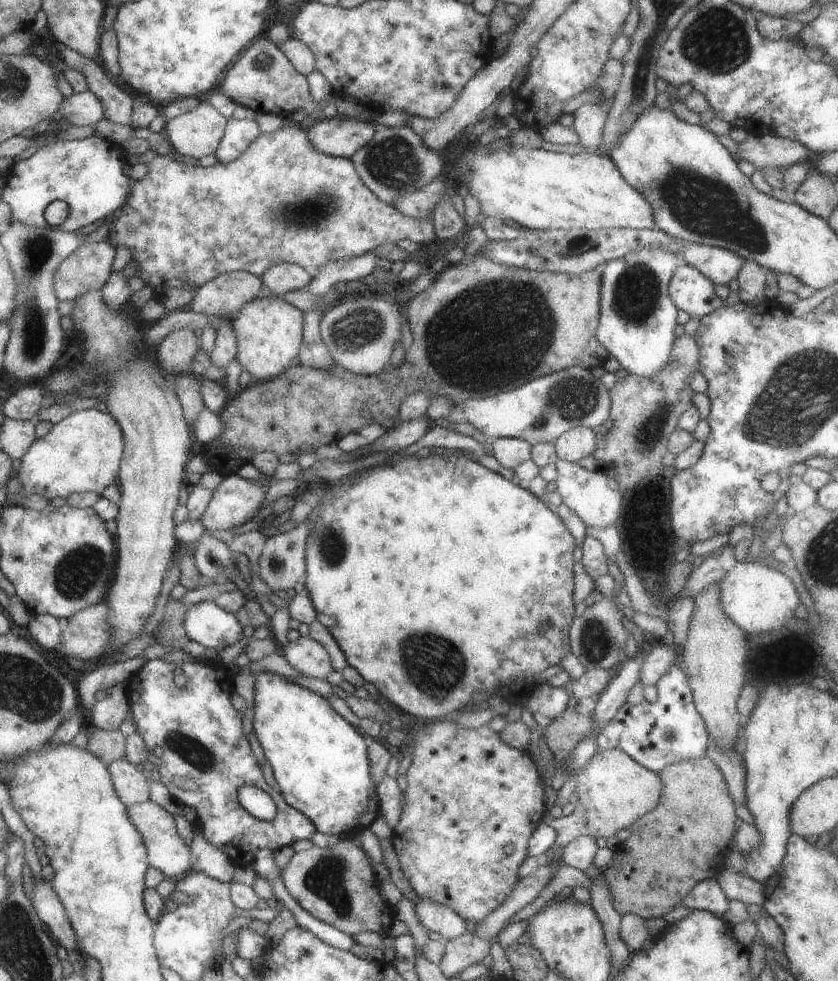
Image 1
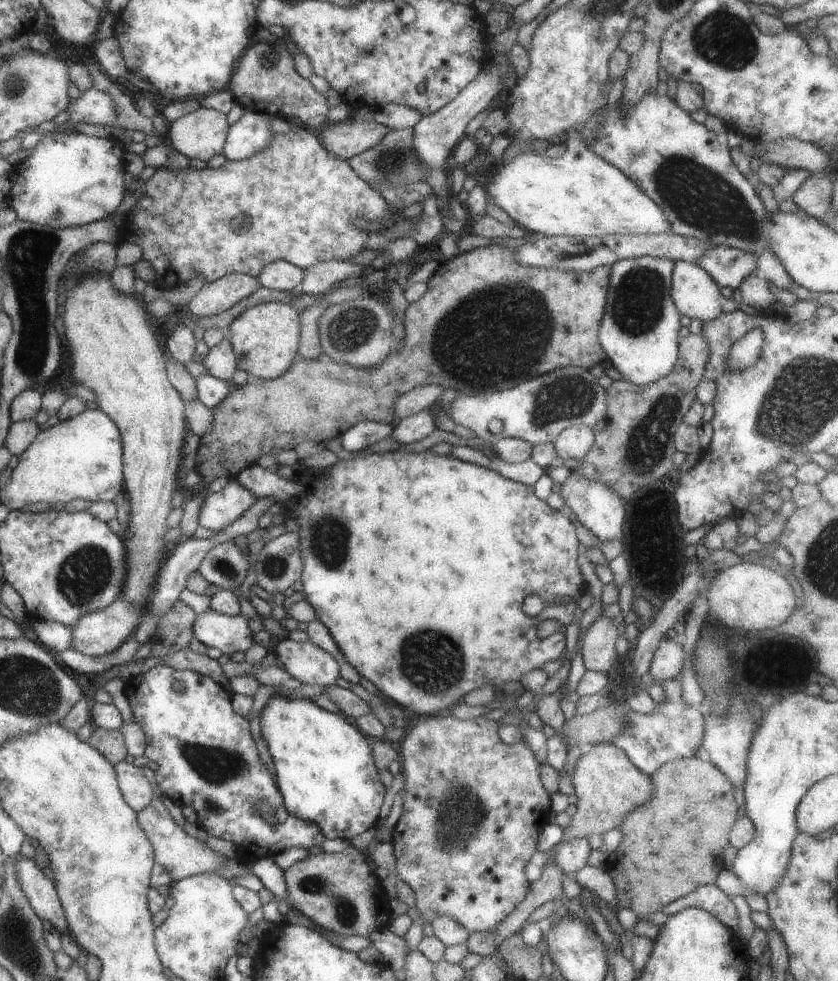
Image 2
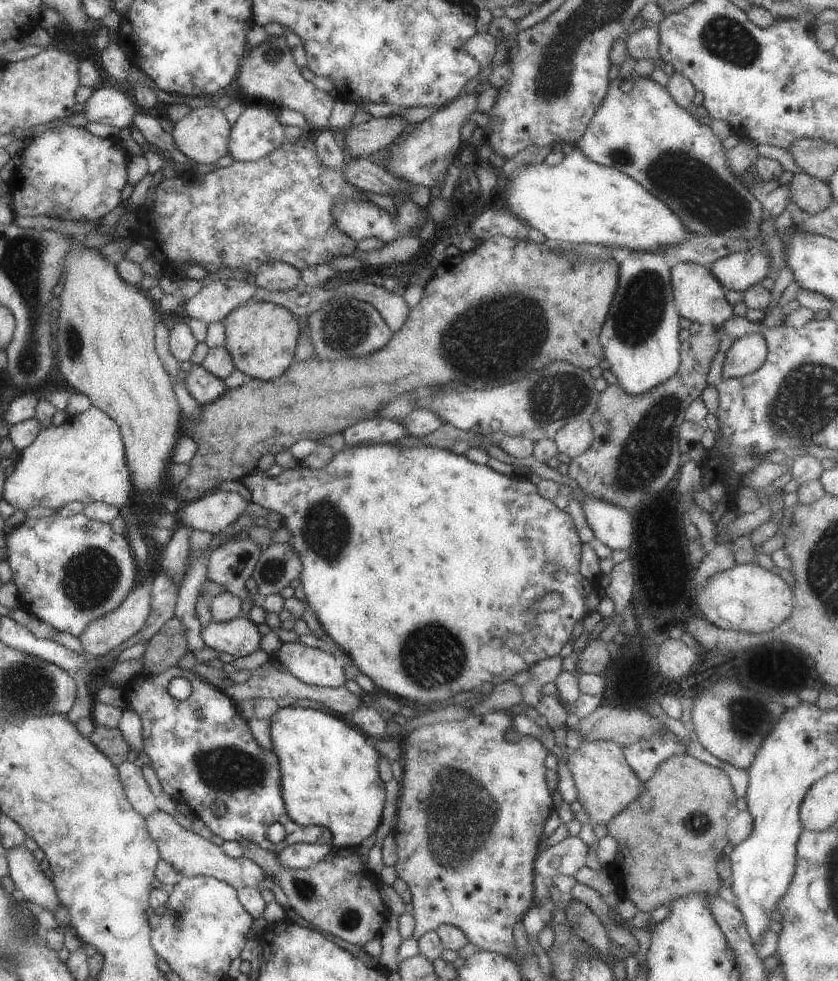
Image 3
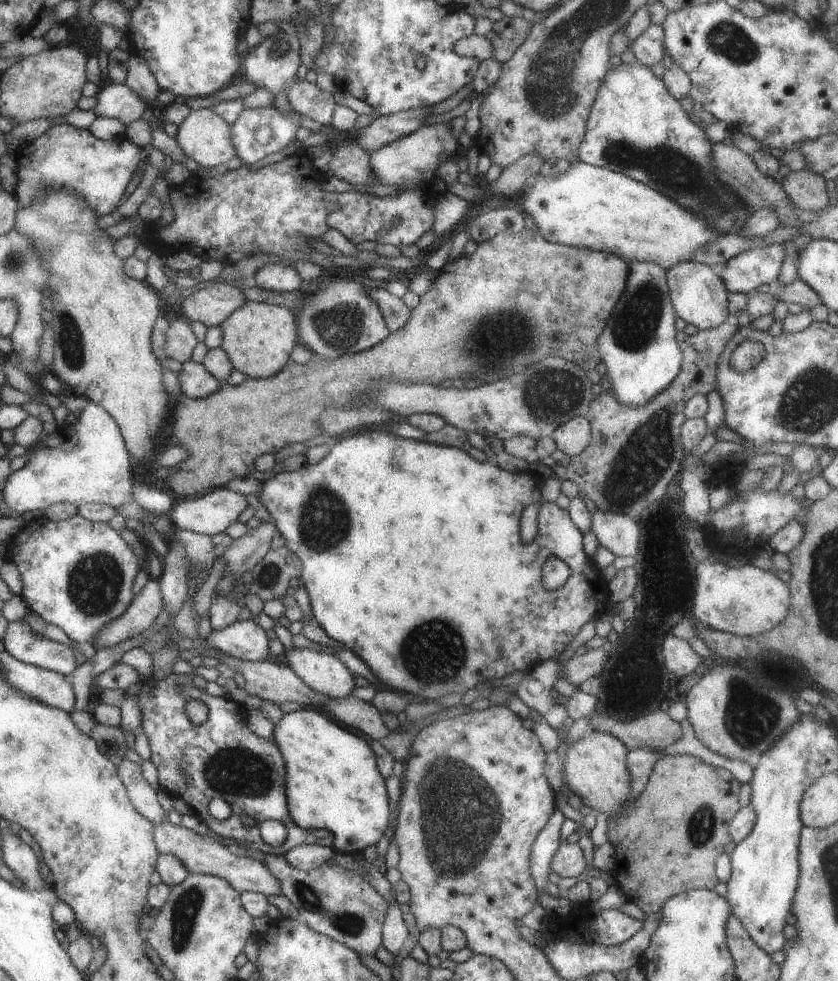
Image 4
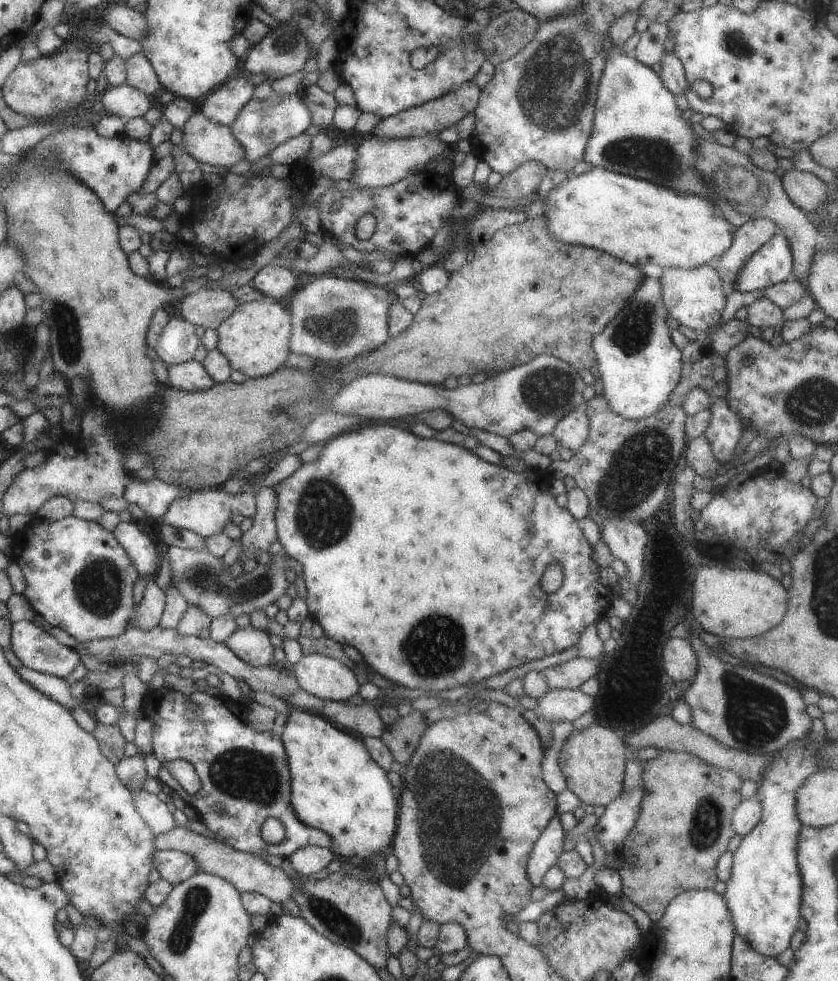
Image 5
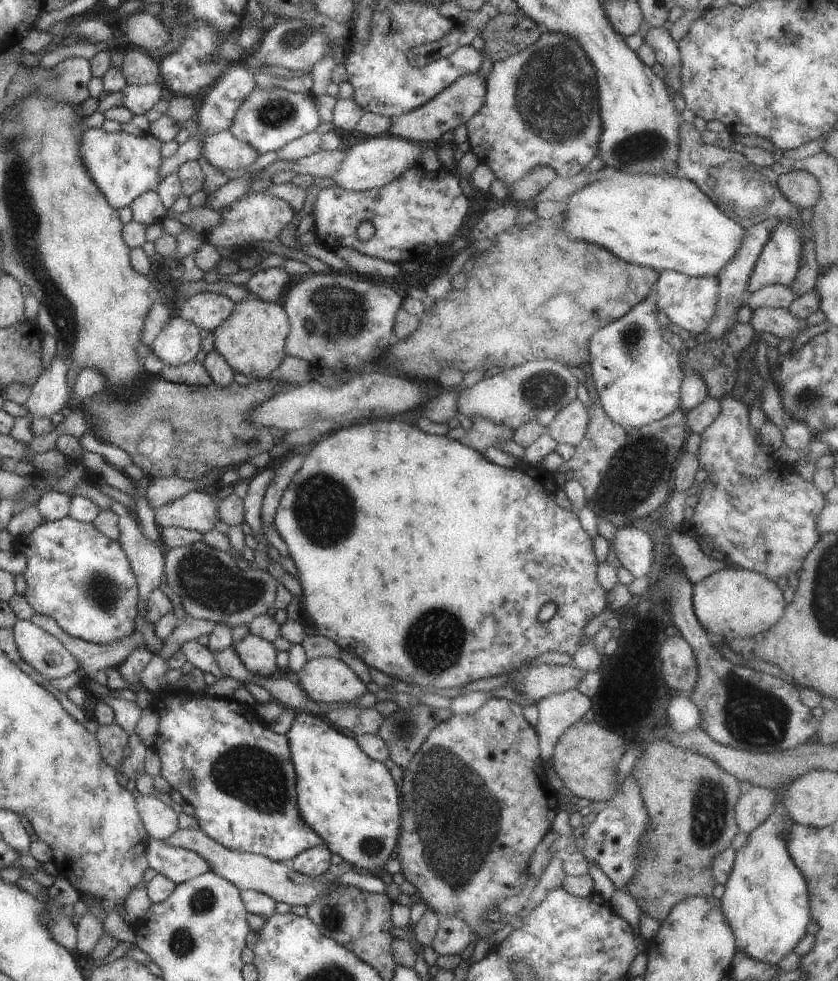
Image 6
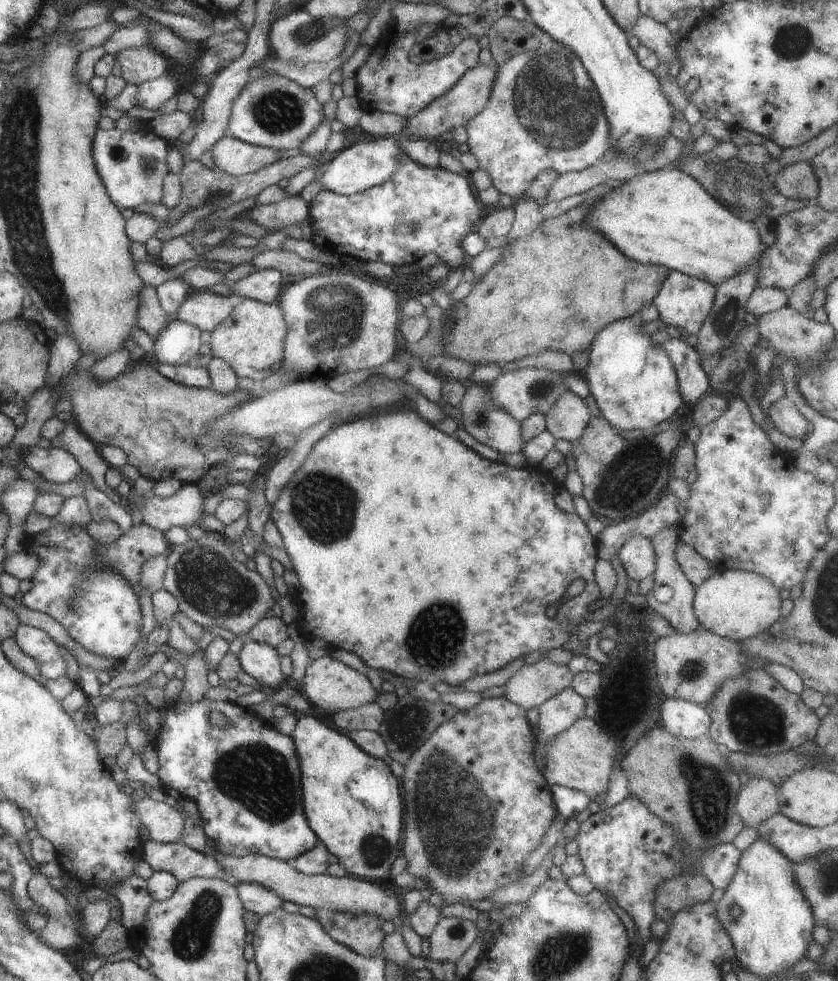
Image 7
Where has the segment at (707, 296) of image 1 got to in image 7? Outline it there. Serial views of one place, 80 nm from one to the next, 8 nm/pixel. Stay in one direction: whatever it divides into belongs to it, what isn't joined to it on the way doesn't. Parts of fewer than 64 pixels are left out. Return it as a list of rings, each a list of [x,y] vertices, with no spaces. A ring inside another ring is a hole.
[[[668,271],[659,285],[657,294],[652,298],[652,303],[657,309],[658,318],[664,324],[671,324],[681,332],[695,335],[706,319],[706,314],[709,314],[715,293],[716,287],[713,283],[696,279],[677,271]]]

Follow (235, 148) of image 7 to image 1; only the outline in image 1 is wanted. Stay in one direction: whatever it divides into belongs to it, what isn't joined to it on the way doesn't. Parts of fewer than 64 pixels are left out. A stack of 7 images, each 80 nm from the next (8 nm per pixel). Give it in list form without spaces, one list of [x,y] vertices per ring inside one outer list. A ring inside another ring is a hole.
[[[200,100],[190,111],[166,120],[161,132],[175,153],[200,159],[216,150],[226,122],[208,102]]]

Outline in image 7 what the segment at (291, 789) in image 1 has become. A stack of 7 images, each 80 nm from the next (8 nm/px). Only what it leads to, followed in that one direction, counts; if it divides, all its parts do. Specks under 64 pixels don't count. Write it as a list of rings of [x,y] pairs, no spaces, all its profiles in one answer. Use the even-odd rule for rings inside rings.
[[[313,716],[297,717],[292,738],[296,757],[300,770],[300,791],[302,794],[302,809],[307,821],[309,830],[317,837],[317,842],[321,843],[329,854],[333,854],[338,862],[343,864],[347,875],[365,879],[366,881],[387,883],[390,881],[389,867],[400,854],[400,836],[403,825],[402,798],[399,790],[399,780],[390,775],[388,765],[382,760],[373,758],[365,754],[361,749],[353,744],[353,741],[333,728],[325,727],[323,722]],[[373,764],[373,770],[377,770],[379,778],[387,782],[387,800],[383,806],[377,810],[373,806],[365,806],[365,802],[357,802],[349,790],[347,782],[351,780],[353,774],[365,772]]]

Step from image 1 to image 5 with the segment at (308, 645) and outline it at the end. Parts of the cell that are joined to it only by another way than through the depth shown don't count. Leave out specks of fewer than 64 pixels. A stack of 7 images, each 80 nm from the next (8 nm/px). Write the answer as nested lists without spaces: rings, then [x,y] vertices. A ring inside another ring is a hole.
[[[322,654],[301,655],[293,674],[301,689],[324,701],[344,702],[359,688],[350,667]]]

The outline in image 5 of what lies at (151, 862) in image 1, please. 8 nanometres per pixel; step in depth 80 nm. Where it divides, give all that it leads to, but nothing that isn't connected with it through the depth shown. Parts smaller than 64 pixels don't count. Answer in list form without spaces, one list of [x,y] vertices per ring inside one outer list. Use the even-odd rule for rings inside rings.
[[[171,827],[153,837],[155,850],[179,851],[191,856],[199,871],[203,871],[223,880],[226,880],[237,890],[243,893],[257,893],[265,896],[271,902],[283,902],[291,896],[292,880],[279,867],[273,867],[264,862],[257,855],[235,850],[225,843],[195,833],[185,827]]]

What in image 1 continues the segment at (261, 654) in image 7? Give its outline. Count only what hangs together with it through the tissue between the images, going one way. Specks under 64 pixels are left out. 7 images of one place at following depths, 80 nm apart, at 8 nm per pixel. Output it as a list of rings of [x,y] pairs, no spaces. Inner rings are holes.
[[[213,601],[191,605],[182,618],[182,625],[190,643],[213,647],[233,644],[241,639],[241,627],[235,615],[221,610]]]

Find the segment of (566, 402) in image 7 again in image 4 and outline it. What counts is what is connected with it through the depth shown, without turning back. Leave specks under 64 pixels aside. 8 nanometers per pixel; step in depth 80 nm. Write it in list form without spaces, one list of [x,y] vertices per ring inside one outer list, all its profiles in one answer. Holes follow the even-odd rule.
[[[583,415],[570,418],[557,426],[550,437],[557,450],[570,457],[575,456],[589,444],[589,421]]]

